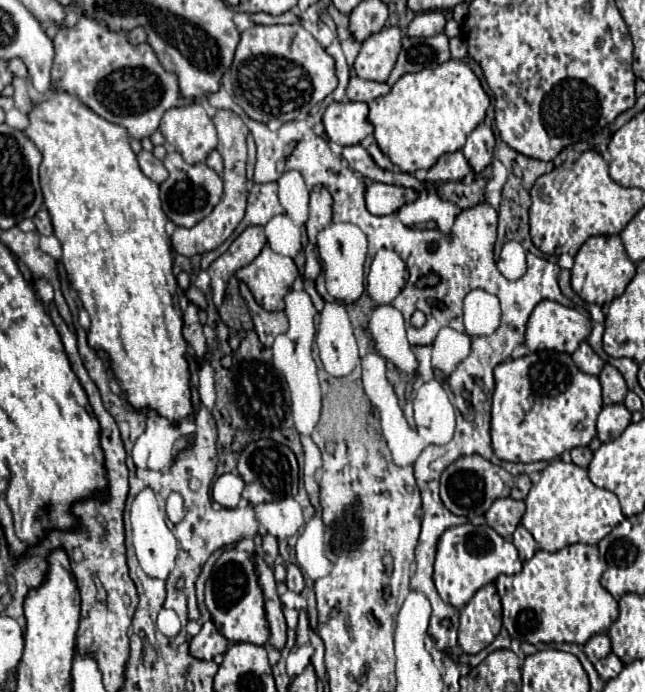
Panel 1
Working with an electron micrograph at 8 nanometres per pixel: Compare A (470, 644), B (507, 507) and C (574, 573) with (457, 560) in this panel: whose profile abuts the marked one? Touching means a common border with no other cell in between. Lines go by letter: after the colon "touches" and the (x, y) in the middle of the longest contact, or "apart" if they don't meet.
A: touches (475, 593)
B: touches (497, 532)
C: touches (509, 575)

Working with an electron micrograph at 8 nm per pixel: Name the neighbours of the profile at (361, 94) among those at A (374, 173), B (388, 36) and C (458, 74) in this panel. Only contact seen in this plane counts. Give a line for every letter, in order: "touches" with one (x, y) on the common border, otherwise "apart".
A: apart
B: touches (368, 79)
C: touches (379, 96)

